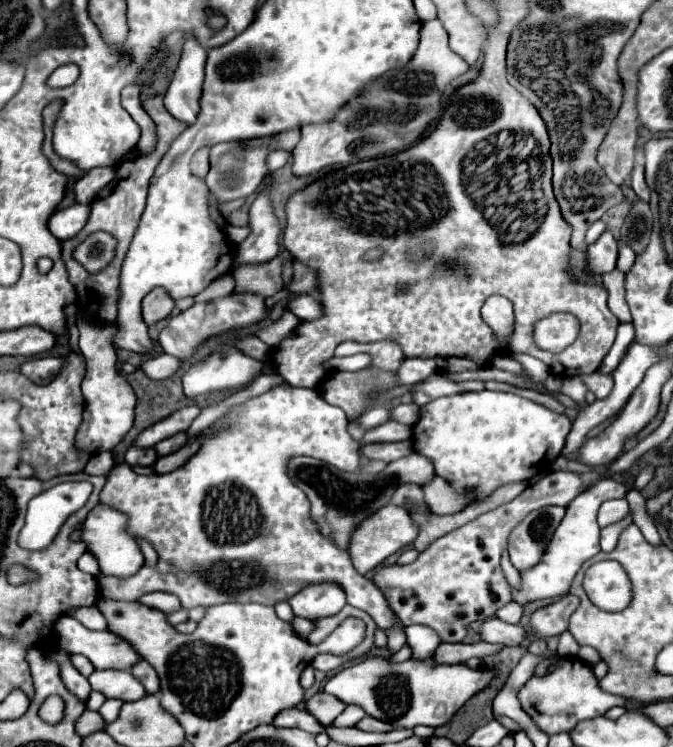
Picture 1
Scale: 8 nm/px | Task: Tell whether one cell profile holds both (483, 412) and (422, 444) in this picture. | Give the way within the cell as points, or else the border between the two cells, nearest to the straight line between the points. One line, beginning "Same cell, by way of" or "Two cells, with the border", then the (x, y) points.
Same cell, by way of (480, 412), (465, 428)

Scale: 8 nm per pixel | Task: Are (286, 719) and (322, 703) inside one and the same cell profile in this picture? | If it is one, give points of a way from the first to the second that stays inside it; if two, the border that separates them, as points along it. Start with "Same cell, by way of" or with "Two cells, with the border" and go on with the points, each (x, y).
Two cells, with the border (304, 706), (310, 713), (313, 713), (313, 716), (315, 716), (315, 718), (319, 720), (320, 724), (323, 724), (326, 727)

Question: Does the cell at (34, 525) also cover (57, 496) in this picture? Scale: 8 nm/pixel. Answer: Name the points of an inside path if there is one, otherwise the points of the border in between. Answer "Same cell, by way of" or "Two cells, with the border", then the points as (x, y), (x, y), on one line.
Same cell, by way of (48, 511)

